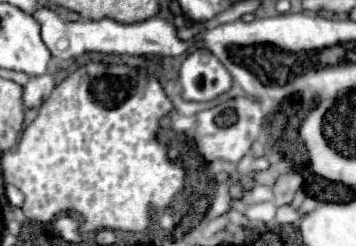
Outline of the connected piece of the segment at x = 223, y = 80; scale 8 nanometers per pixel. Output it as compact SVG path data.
M207 49L191 53L179 73L183 99L187 101L211 101L231 89L231 75L223 63Z

